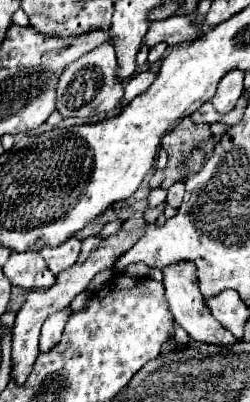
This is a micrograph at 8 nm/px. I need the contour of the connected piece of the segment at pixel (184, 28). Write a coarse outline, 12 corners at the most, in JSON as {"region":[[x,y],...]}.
{"region":[[168,16],[150,24],[142,44],[194,40],[196,20]]}

